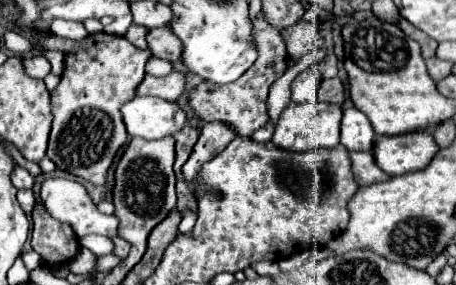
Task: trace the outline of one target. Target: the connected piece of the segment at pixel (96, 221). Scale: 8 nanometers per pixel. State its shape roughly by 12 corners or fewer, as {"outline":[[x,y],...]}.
{"outline":[[46,178],[46,212],[78,238],[116,236],[118,218],[100,214],[80,182]]}

